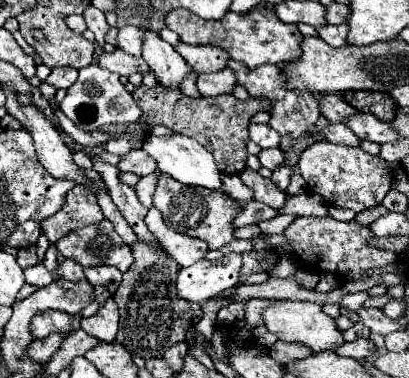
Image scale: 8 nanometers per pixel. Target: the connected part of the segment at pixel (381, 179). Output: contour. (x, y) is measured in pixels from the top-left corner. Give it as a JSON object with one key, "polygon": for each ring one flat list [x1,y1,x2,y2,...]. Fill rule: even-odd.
{"polygon":[[327,140,315,142,299,158,299,172,309,188,309,192,319,194,325,202,339,208,349,208,353,212,363,212,367,208,379,206,385,194,391,190,391,168,379,156,371,156,361,148,339,146]]}

